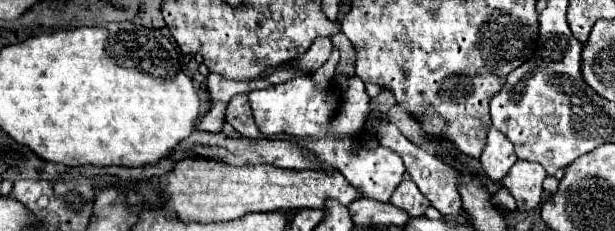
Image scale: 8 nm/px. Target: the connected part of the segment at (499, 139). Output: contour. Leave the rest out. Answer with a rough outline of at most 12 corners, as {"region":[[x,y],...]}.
{"region":[[498,129],[488,131],[480,163],[492,181],[518,161],[512,143]]}

